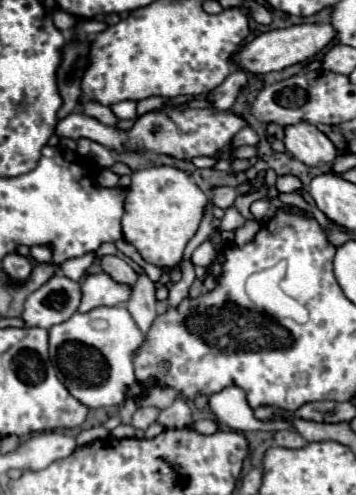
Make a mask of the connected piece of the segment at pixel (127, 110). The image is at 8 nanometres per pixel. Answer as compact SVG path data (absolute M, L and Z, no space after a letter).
M118 102L114 106L110 106L112 112L120 118L120 120L132 120L136 118L136 102Z

